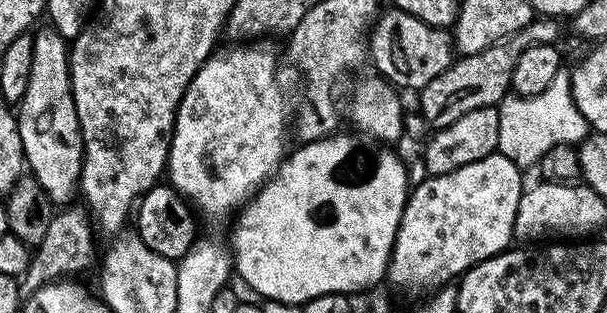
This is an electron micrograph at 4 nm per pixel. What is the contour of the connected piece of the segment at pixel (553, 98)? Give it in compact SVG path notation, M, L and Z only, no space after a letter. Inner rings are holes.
M568 69L555 72L548 88L543 88L539 96L523 98L506 96L497 106L499 112L499 144L496 153L507 156L516 166L536 167L541 157L559 144L577 146L591 133L588 120L579 112L573 99L573 80Z

